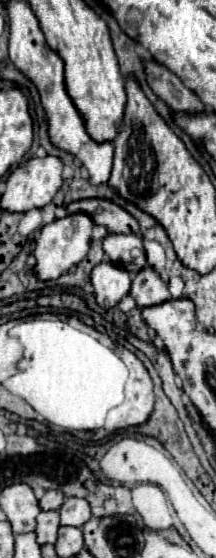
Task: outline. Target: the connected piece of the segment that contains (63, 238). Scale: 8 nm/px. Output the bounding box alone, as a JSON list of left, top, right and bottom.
[34,214,94,282]

